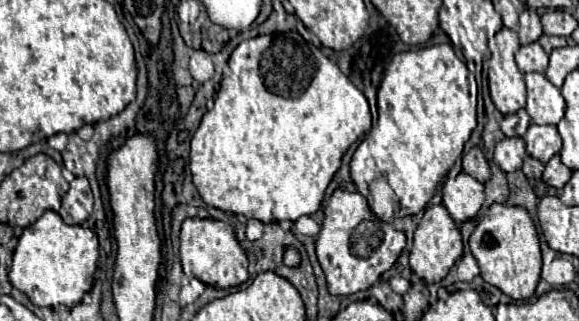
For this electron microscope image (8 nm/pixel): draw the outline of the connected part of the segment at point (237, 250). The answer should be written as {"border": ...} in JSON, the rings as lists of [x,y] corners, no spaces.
{"border":[[[185,219],[181,227],[181,249],[179,249],[181,265],[185,275],[189,277],[189,271],[195,279],[201,279],[205,285],[227,289],[227,287],[237,287],[249,279],[249,261],[239,245],[233,227],[229,223],[217,221],[217,219]]]}

